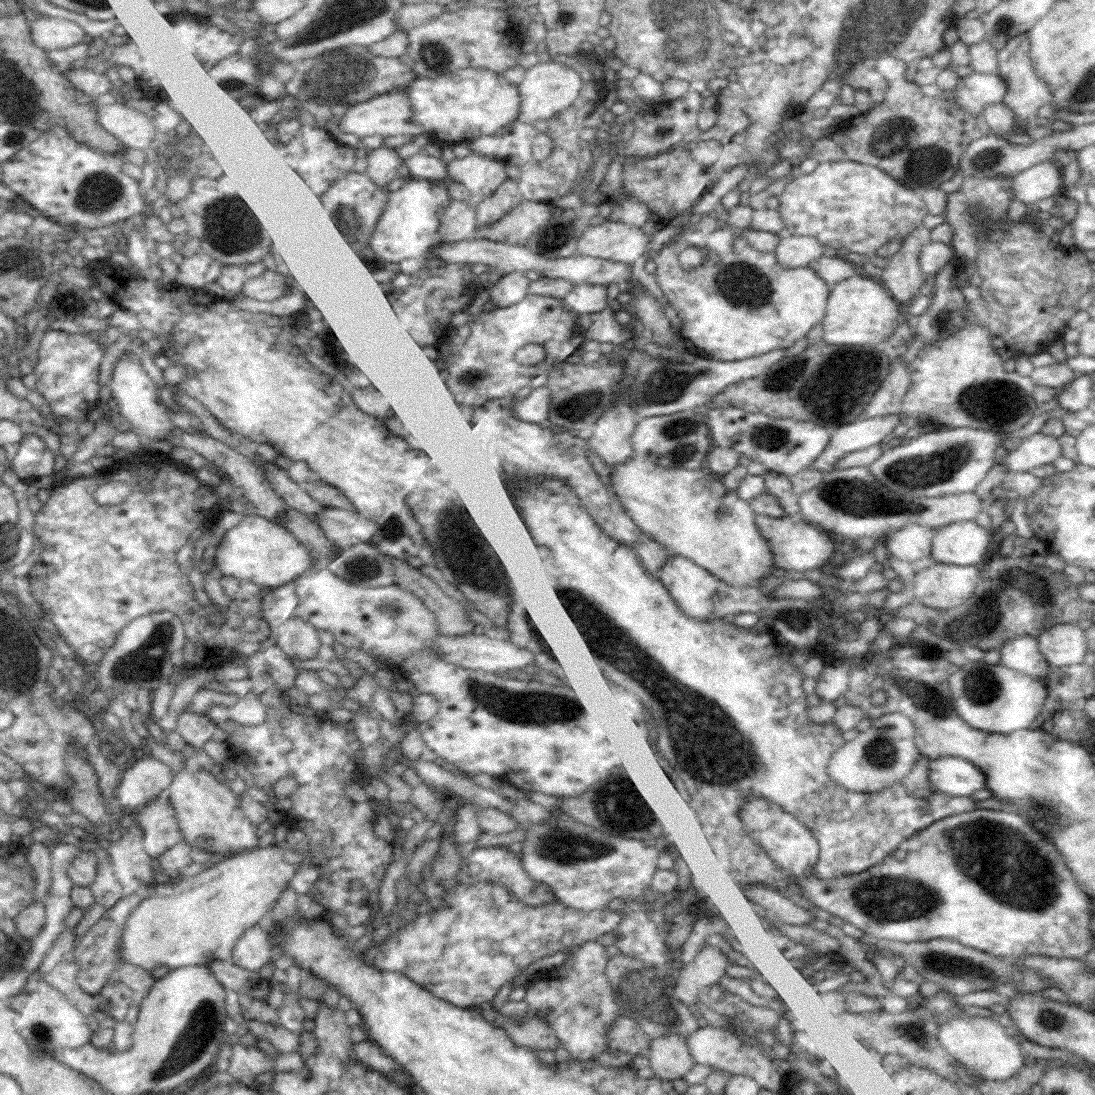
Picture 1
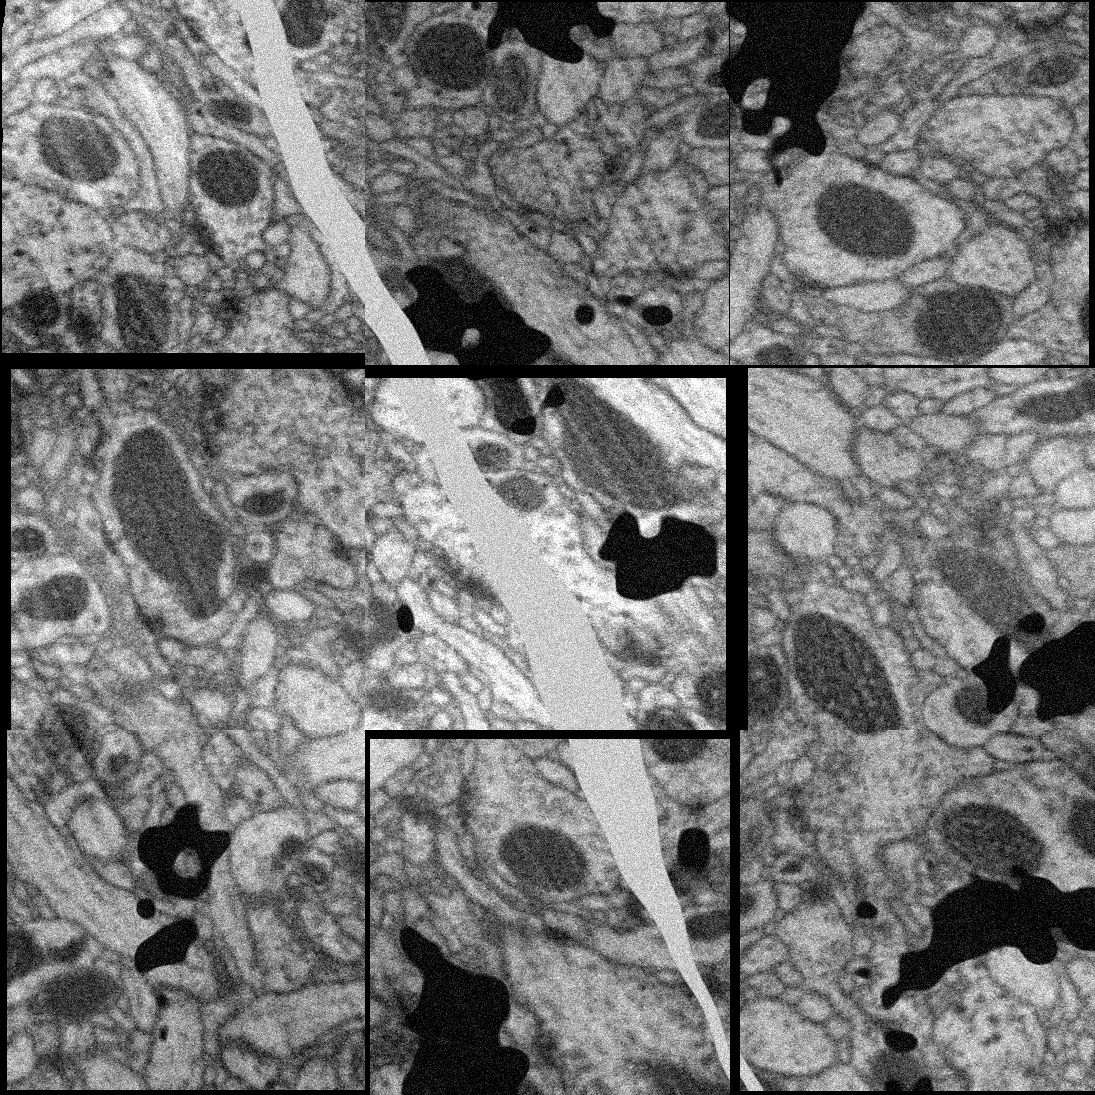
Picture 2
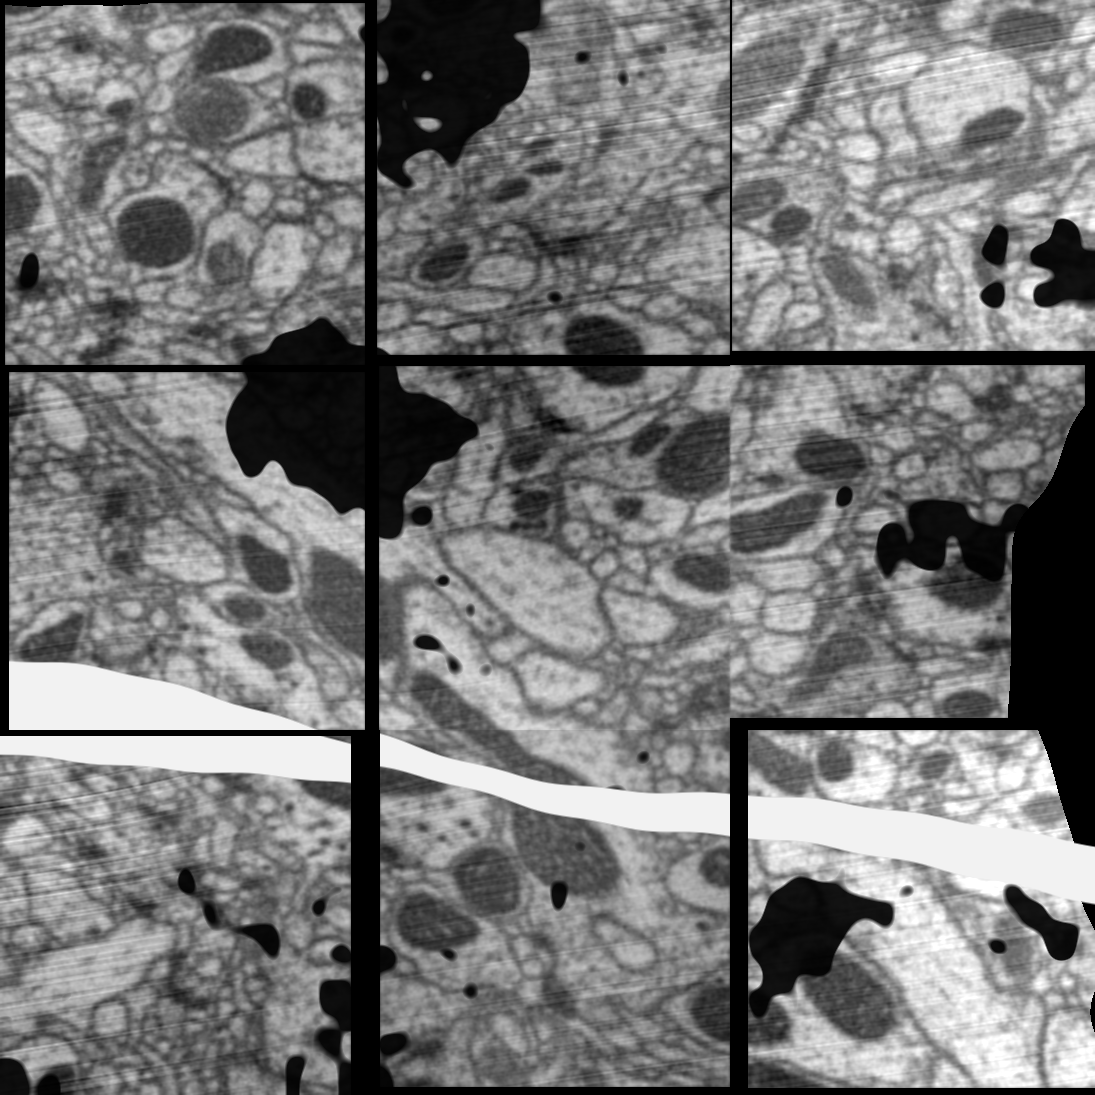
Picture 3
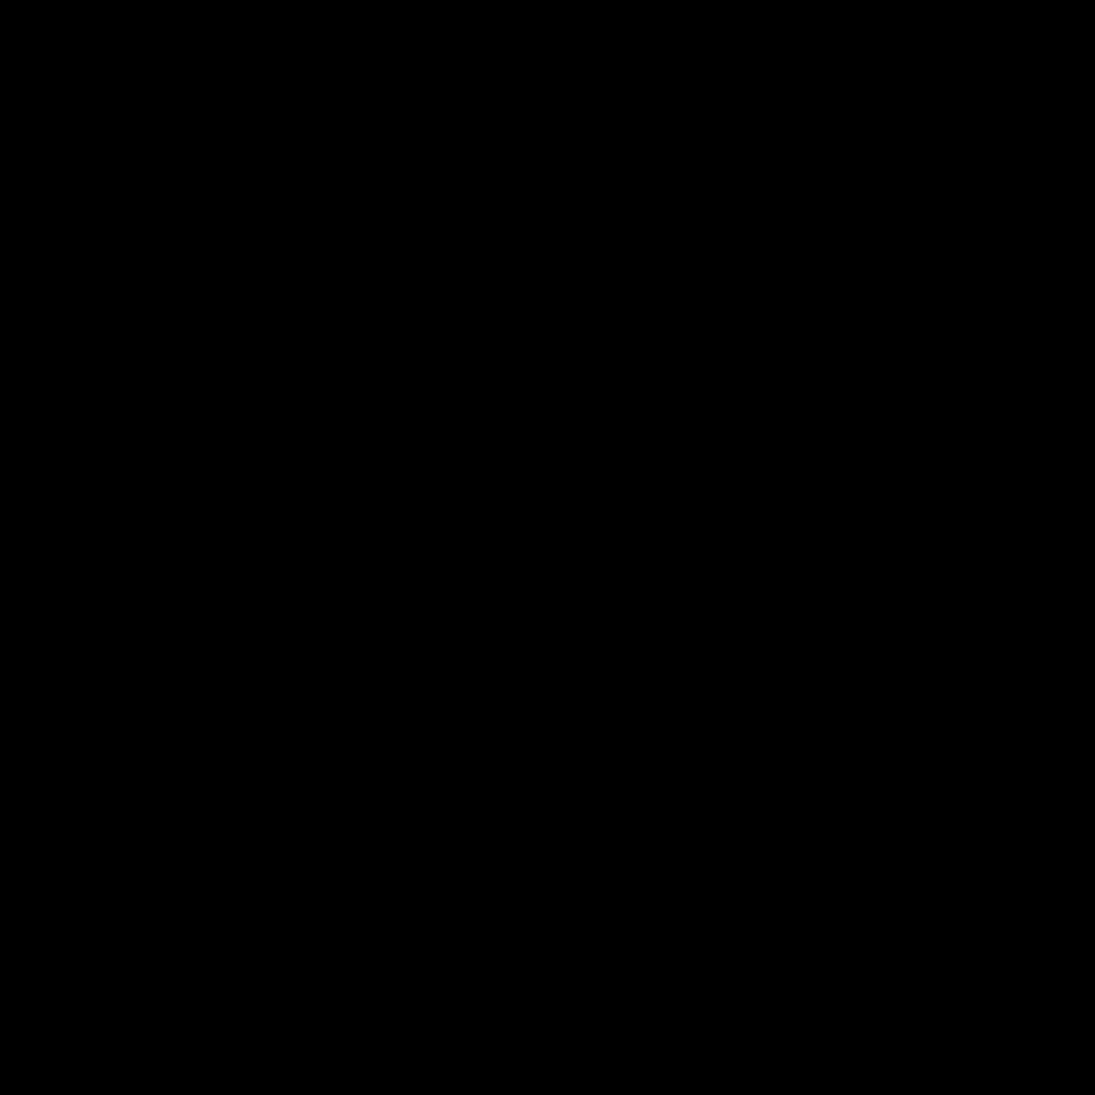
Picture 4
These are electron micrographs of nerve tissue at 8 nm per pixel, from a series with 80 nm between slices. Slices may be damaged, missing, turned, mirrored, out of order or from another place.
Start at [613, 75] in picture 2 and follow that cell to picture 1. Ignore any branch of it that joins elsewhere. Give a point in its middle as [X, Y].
[458, 223]

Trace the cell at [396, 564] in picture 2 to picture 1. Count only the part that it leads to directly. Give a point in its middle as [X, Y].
[298, 640]

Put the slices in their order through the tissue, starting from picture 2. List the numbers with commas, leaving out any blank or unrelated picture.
2, 3, 1

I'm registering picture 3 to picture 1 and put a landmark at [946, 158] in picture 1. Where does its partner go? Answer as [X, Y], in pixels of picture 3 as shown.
[810, 222]

